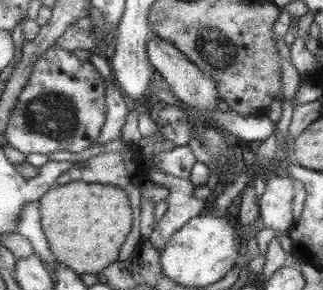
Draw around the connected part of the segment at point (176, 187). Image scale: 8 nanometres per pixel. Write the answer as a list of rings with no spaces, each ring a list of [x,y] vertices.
[[[156,168],[147,173],[147,178],[152,183],[167,188],[170,194],[165,198],[166,212],[160,221],[154,223],[152,232],[147,236],[150,244],[160,253],[171,236],[192,217],[197,217],[207,203],[196,198],[196,186],[192,186],[188,178],[176,178]]]

